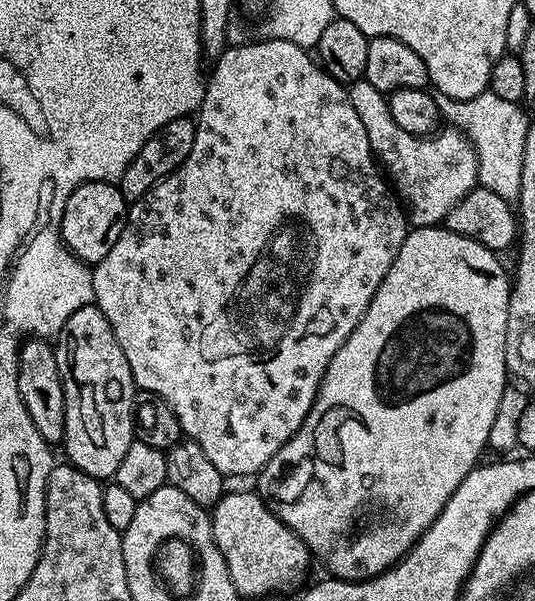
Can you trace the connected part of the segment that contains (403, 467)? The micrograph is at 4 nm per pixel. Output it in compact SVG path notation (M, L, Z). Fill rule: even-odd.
M421 225L409 228L398 255L394 255L390 271L386 271L386 279L382 279L374 299L370 299L370 307L366 307L358 327L354 327L346 343L338 347L334 359L330 359L330 367L326 367L326 375L302 427L272 456L270 463L266 463L255 478L255 488L266 507L270 507L270 511L274 511L274 515L278 515L278 519L282 519L282 523L286 523L286 527L290 527L290 531L294 531L294 535L306 543L309 554L315 560L317 557L337 581L371 581L399 563L434 523L434 519L438 519L450 495L458 491L458 483L470 475L470 471L483 458L480 456L489 448L490 427L493 426L504 388L510 381L504 348L512 286L509 270L507 273L496 257L499 256L481 241L458 235L446 227Z

